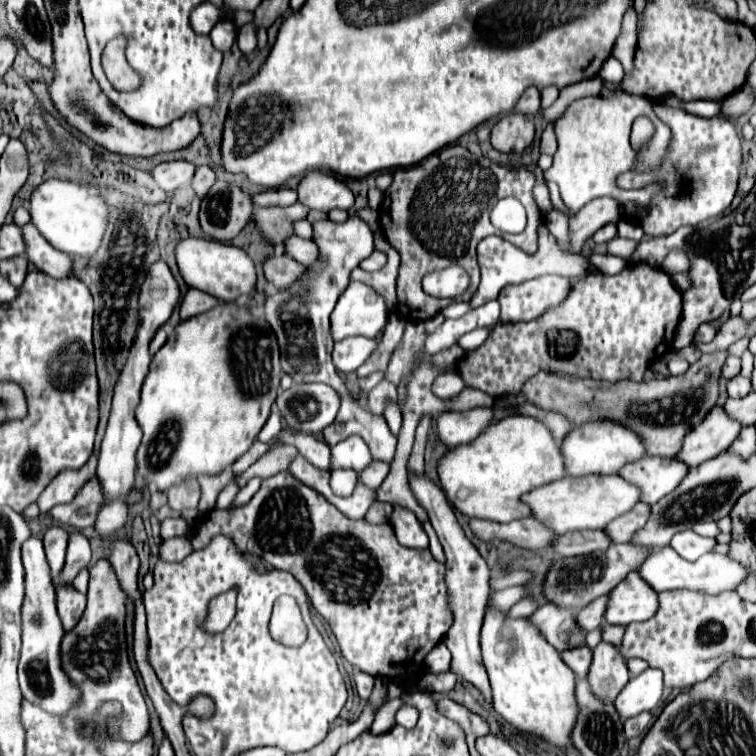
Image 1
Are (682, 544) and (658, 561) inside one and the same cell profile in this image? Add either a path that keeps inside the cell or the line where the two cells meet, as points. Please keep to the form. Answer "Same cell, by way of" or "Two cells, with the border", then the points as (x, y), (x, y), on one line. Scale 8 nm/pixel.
Two cells, with the border (670, 545), (681, 558), (689, 562), (697, 561), (701, 556), (713, 552)

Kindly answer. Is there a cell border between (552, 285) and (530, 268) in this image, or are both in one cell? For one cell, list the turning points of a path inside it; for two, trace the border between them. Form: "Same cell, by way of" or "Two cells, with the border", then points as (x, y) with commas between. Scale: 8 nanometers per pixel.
Two cells, with the border (498, 299), (501, 290), (505, 286), (522, 284), (523, 282), (535, 278), (543, 277), (544, 275), (562, 276), (573, 282)

